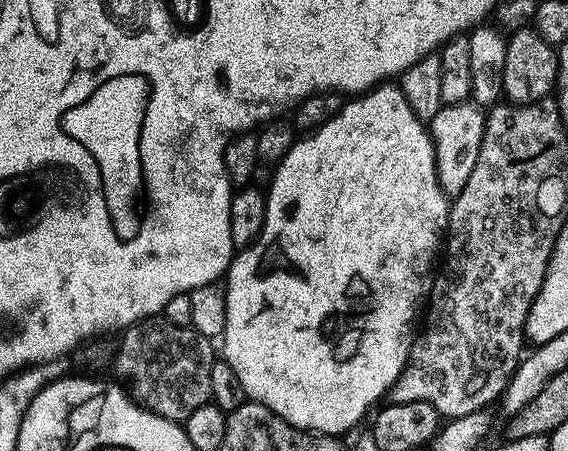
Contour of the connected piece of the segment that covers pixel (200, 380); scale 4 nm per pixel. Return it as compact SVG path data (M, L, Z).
M151 316L134 323L121 335L116 371L135 402L169 422L185 424L196 408L211 401L210 373L216 350L210 346L211 339L201 338L190 326L177 326Z

